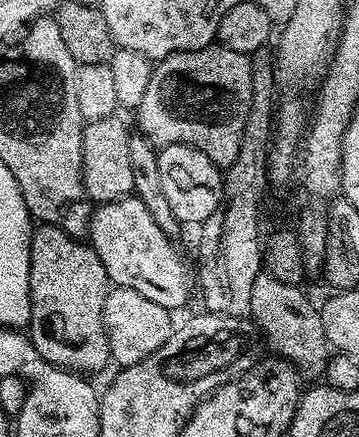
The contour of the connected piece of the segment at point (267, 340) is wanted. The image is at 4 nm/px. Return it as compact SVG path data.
M263 271L251 287L249 313L264 344L268 348L270 345L280 360L290 361L306 378L320 378L325 372L325 363L331 356L331 346L325 338L318 306L309 302L309 297L303 290L301 285L279 283L271 274Z

